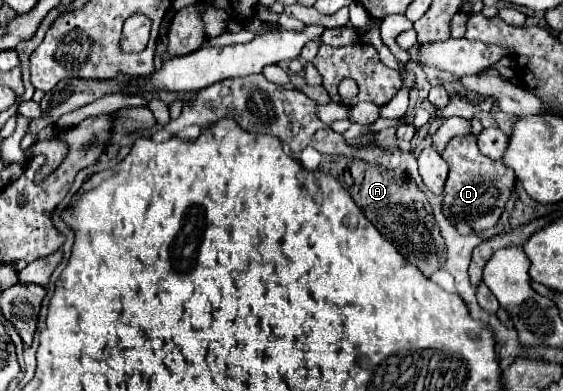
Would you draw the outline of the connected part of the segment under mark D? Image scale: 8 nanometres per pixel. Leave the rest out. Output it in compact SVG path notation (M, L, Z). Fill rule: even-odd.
M474 134L450 138L440 156L450 166L450 174L444 188L444 212L448 220L452 224L466 222L476 232L492 228L498 222L514 190L514 172L502 160L492 160L480 154Z

